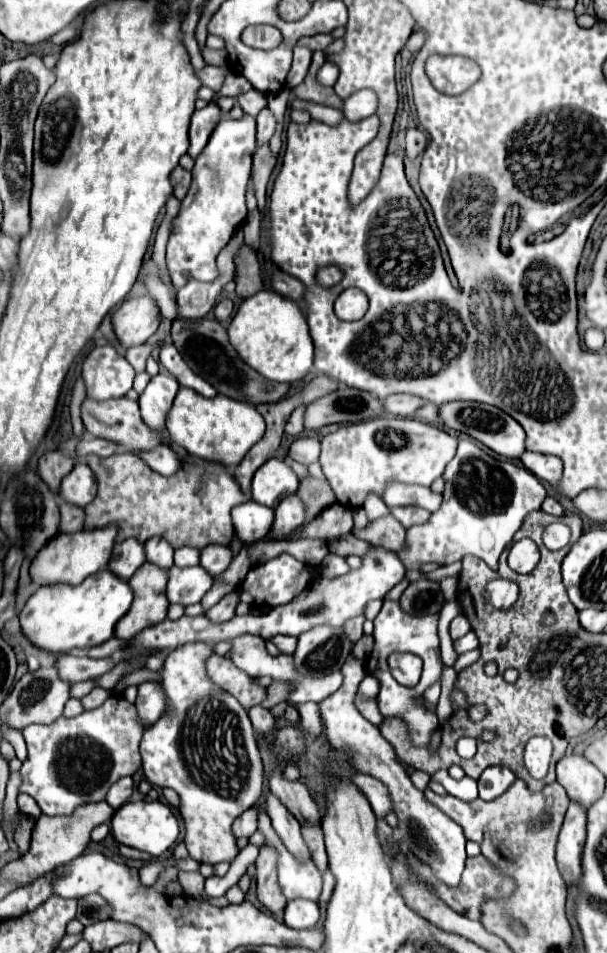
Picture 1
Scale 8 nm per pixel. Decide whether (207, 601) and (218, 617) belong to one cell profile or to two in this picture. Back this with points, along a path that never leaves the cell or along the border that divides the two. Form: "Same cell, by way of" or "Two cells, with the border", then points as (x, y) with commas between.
Two cells, with the border (206, 614), (207, 611), (211, 609), (211, 607), (214, 607), (224, 597), (224, 594), (230, 593), (237, 587)

